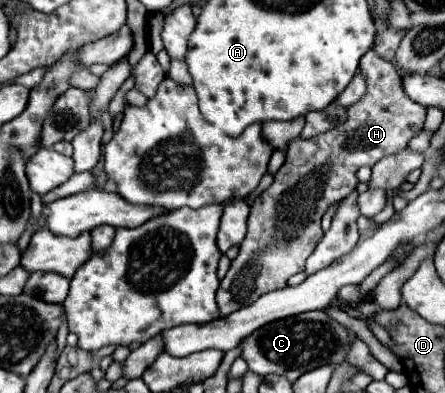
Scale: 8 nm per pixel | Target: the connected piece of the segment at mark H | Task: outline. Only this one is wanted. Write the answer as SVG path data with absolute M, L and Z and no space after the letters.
M368 50L360 60L360 72L366 74L366 78L368 78L368 92L360 102L356 102L348 108L346 124L342 124L326 134L308 138L308 140L298 138L298 140L290 142L290 146L286 150L286 162L274 174L272 186L268 190L264 190L258 196L258 200L252 204L252 210L248 216L248 234L242 240L240 252L232 260L232 266L226 272L224 280L220 282L220 288L216 294L220 318L236 312L238 308L250 306L254 300L258 300L266 292L284 288L290 276L304 272L304 262L308 260L308 256L314 252L314 248L318 246L318 242L324 236L322 226L320 226L322 216L326 214L326 210L332 204L340 202L342 198L346 198L350 192L356 190L356 186L358 186L356 170L360 166L374 166L380 158L400 152L422 130L424 118L426 118L426 108L422 108L420 104L416 104L414 100L410 100L406 96L406 92L402 88L402 78L394 64L380 58L374 50Z

